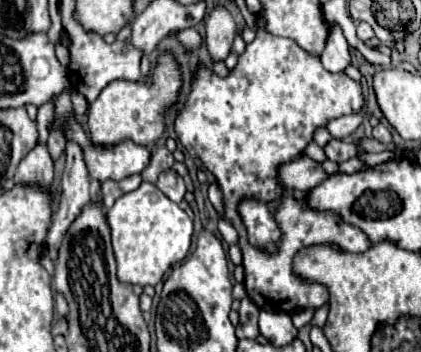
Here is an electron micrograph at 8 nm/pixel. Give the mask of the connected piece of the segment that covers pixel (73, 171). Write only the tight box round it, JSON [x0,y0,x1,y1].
[45,143,91,261]

